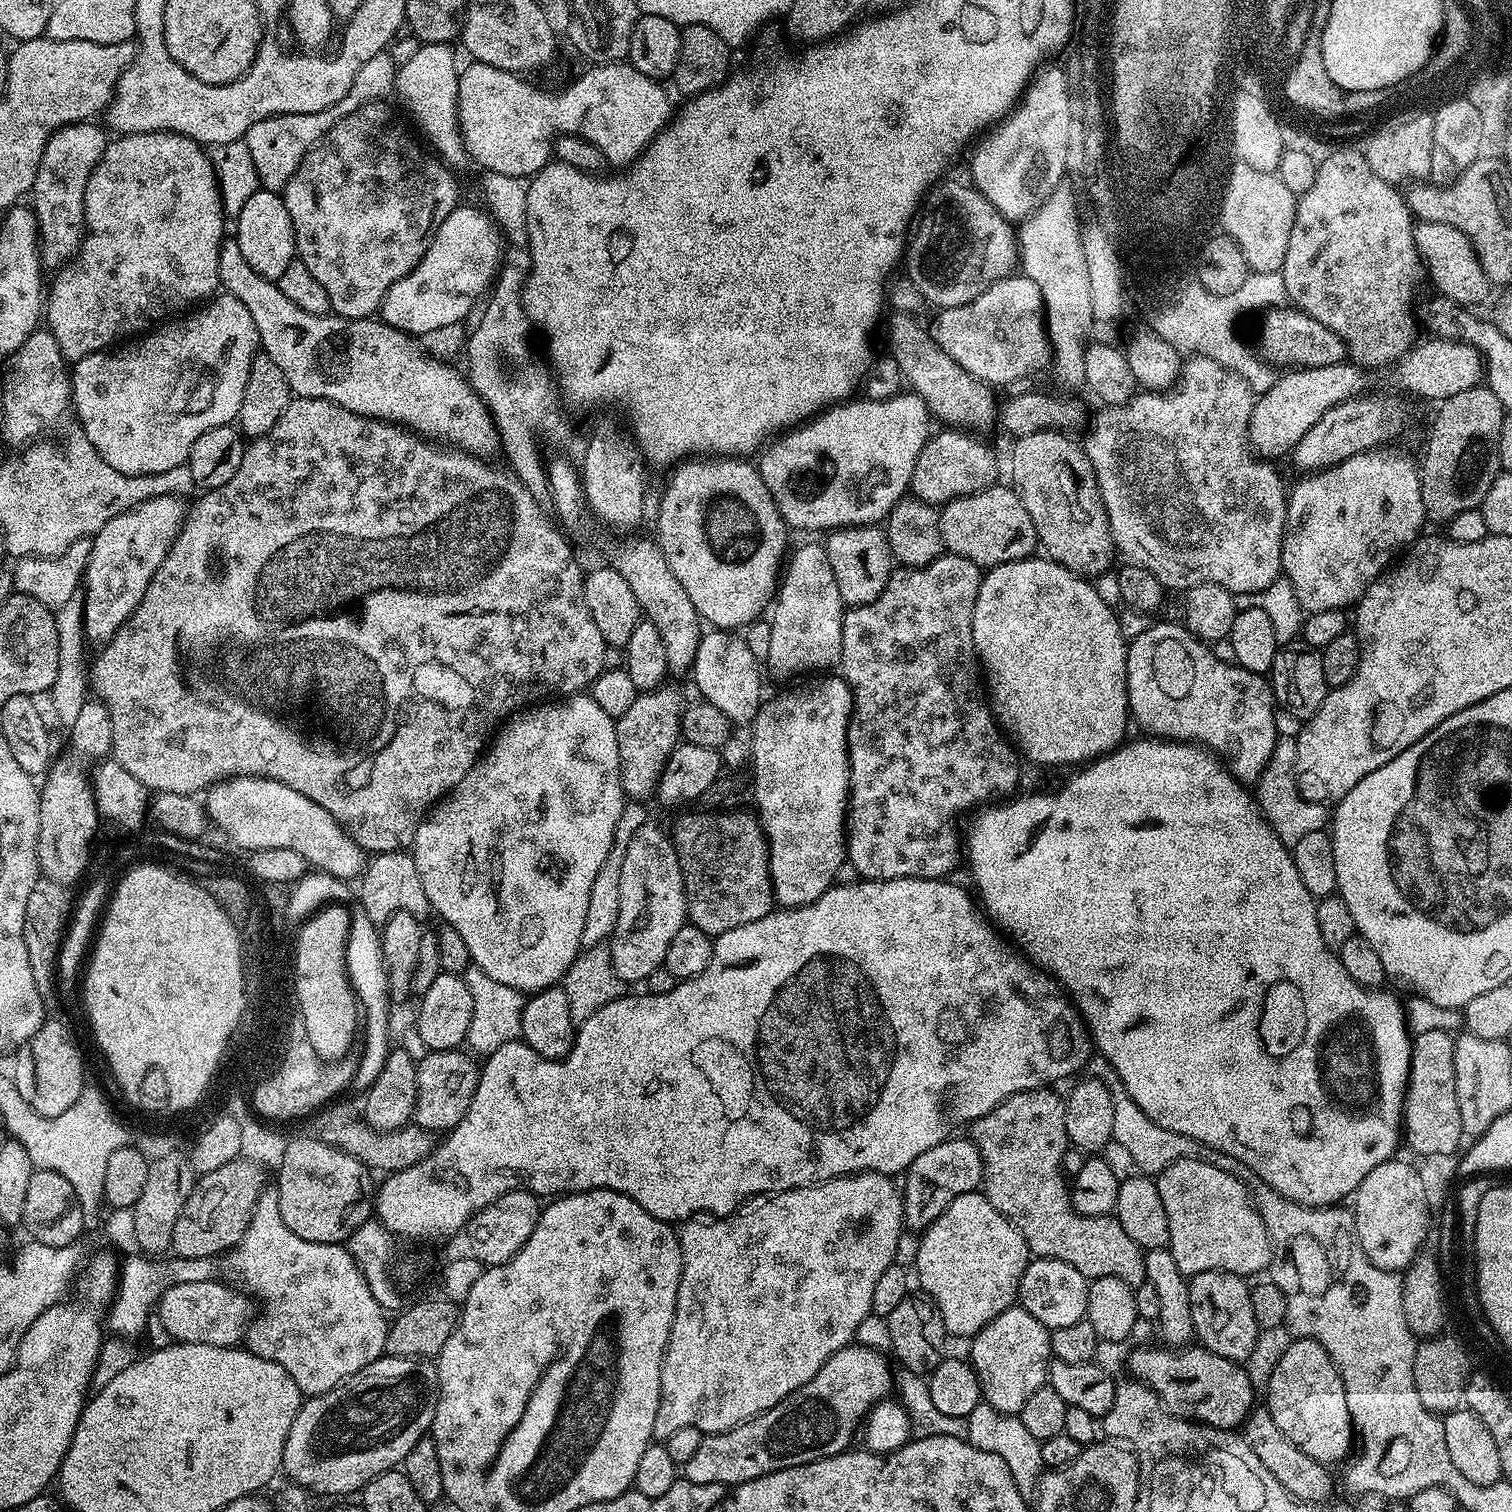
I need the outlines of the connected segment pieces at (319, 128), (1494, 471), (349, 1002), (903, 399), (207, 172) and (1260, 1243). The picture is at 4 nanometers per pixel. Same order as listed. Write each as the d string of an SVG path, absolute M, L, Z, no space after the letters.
M387 51L379 52L374 54L374 58L362 62L358 74L354 74L354 82L350 82L350 90L346 90L346 94L342 94L342 98L338 98L334 106L326 106L326 110L318 110L314 114L282 114L262 118L262 122L254 122L254 126L250 126L243 141L250 150L250 158L254 158L254 170L258 170L261 185L267 191L283 190L290 182L294 170L298 170L298 166L304 161L304 155L316 147L339 120L354 114L354 110L362 106L383 101L388 98L384 96L393 95L398 64L388 55Z
M1477 386L1470 390L1462 390L1462 394L1454 394L1450 398L1439 401L1436 417L1432 420L1432 429L1428 432L1428 445L1424 448L1424 464L1419 465L1420 469L1420 485L1422 486L1422 502L1424 503L1424 515L1429 521L1441 520L1447 522L1455 518L1458 514L1462 514L1466 510L1474 510L1479 508L1481 502L1486 498L1486 490L1490 490L1490 486L1494 482L1494 478L1499 476L1502 469L1500 467L1500 459L1498 458L1498 438L1502 434L1502 422L1506 415L1502 402L1498 402L1498 397L1486 386Z
M327 906L313 913L307 921L299 926L298 931L294 936L294 969L297 998L301 1006L302 1018L305 1019L306 1031L310 1038L310 1046L314 1046L314 1050L323 1058L323 1060L338 1060L340 1057L348 1055L349 1052L353 1051L355 1044L352 1043L354 1043L355 1040L357 1043L358 1040L358 1034L356 1038L356 1012L358 1014L358 1001L356 993L354 993L352 984L349 980L347 970L347 942L350 930L351 918L349 916L349 909L344 906Z
M912 390L901 391L899 396L895 396L889 400L856 399L857 398L852 398L847 402L833 404L825 408L823 412L811 417L807 422L785 431L783 434L777 435L775 439L759 453L758 467L760 477L762 478L762 482L766 482L766 490L770 490L770 498L774 498L776 508L780 511L780 516L784 519L784 523L789 529L795 530L795 528L801 528L804 532L821 532L821 534L824 534L829 530L838 528L876 526L892 513L893 506L900 500L905 499L906 493L909 491L912 483L912 475L914 474L914 466L918 462L918 454L930 435L930 429L928 429L930 413L926 402Z
M129 132L113 139L109 143L108 149L102 154L98 166L94 166L94 170L90 174L90 182L86 182L84 243L81 244L75 259L55 273L56 281L53 282L52 289L49 292L47 289L46 292L46 328L47 331L54 334L65 361L75 362L95 352L111 349L113 346L119 345L125 338L135 337L177 314L207 301L221 287L218 274L218 254L220 253L220 244L226 238L224 223L226 223L224 203L220 200L220 183L216 180L212 158L197 140L191 140L177 132Z
M1179 1160L1163 1168L1155 1181L1158 1198L1166 1206L1166 1222L1170 1222L1167 1249L1184 1277L1218 1270L1251 1278L1271 1265L1272 1240L1264 1220L1252 1203L1251 1192L1234 1174L1201 1160Z

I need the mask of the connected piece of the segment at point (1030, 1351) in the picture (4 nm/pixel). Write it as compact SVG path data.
M1007 1308L998 1318L994 1318L981 1332L971 1337L972 1356L970 1363L980 1379L980 1394L983 1403L994 1406L994 1410L1018 1414L1026 1406L1026 1398L1034 1390L1045 1387L1048 1366L1054 1357L1050 1329L1042 1326L1034 1314L1025 1308Z

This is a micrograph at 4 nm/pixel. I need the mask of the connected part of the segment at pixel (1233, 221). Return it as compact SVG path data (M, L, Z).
M1236 168L1232 184L1228 188L1228 204L1223 209L1223 231L1243 250L1249 269L1253 272L1279 272L1286 262L1286 246L1290 246L1290 230L1296 217L1298 197L1286 186L1282 186L1280 177L1254 168Z

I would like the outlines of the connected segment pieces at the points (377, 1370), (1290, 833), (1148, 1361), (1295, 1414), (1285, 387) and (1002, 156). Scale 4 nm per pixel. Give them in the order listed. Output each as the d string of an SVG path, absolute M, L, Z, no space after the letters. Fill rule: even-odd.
M387 1354L380 1359L370 1362L370 1366L366 1366L362 1370L358 1370L358 1374L351 1376L349 1380L344 1380L336 1388L331 1388L329 1392L323 1392L317 1396L309 1396L303 1401L298 1410L298 1414L294 1418L294 1426L290 1426L290 1434L286 1438L286 1446L284 1447L284 1463L283 1471L289 1472L293 1476L295 1483L299 1487L307 1490L309 1493L321 1492L324 1496L340 1496L336 1498L348 1498L351 1492L359 1493L363 1488L373 1480L378 1474L393 1471L397 1466L403 1465L406 1454L410 1454L410 1450L414 1450L414 1446L419 1440L425 1439L429 1435L432 1427L432 1419L436 1413L436 1397L440 1390L440 1379L436 1376L435 1363L429 1362L424 1358L415 1360L407 1360L401 1356L389 1356Z
M1281 735L1277 739L1274 750L1270 754L1270 762L1266 762L1259 780L1255 781L1254 800L1260 811L1264 813L1264 817L1267 818L1268 825L1274 830L1274 834L1278 834L1280 841L1289 846L1300 842L1306 834L1323 829L1330 820L1330 812L1325 805L1304 800L1298 790L1296 785L1296 741L1291 735L1289 737Z
M1140 1346L1140 1348L1131 1353L1126 1361L1126 1368L1129 1372L1131 1379L1139 1380L1141 1384L1147 1384L1149 1388L1152 1389L1153 1392L1156 1393L1157 1396L1160 1397L1161 1404L1164 1405L1165 1408L1168 1409L1169 1412L1174 1416L1180 1417L1182 1420L1190 1420L1193 1422L1199 1422L1210 1428L1223 1428L1225 1430L1236 1430L1243 1425L1244 1421L1247 1420L1249 1412L1252 1411L1254 1405L1257 1403L1256 1400L1256 1392L1252 1389L1252 1380L1248 1377L1247 1367L1241 1366L1235 1360L1227 1360L1226 1358L1222 1358L1218 1354L1214 1354L1210 1349L1205 1348L1203 1346L1195 1346L1196 1348L1192 1348L1193 1346L1184 1346L1177 1350L1172 1346L1159 1346L1160 1348L1144 1348L1148 1346Z
M1296 1338L1291 1342L1268 1376L1268 1412L1278 1430L1319 1464L1333 1466L1339 1460L1347 1461L1354 1448L1354 1427L1340 1371L1318 1341Z
M1351 362L1285 371L1277 379L1276 384L1261 391L1258 399L1253 403L1248 427L1248 442L1251 444L1253 452L1261 458L1273 458L1272 456L1280 456L1283 452L1284 455L1291 453L1292 449L1296 447L1296 443L1312 429L1314 422L1318 422L1318 418L1322 418L1322 414L1326 414L1326 410L1347 400L1352 400L1355 396L1365 395L1364 376L1366 376L1365 369Z
M1048 67L1039 69L1016 107L999 124L985 131L971 149L971 183L1009 222L1023 222L1039 210L1050 198L1051 192L1062 184L1068 172L1064 164L1064 151L1068 149L1068 135L1072 126L1068 82L1063 67Z

